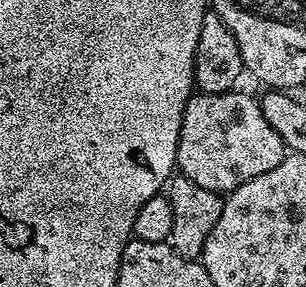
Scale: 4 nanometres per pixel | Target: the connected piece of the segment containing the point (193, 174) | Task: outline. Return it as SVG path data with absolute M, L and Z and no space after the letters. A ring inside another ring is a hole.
M241 89L215 95L194 93L186 102L176 145L176 171L203 189L232 192L244 185L244 181L252 181L252 177L276 169L287 154L288 148L280 133L264 118L261 102L245 95Z

